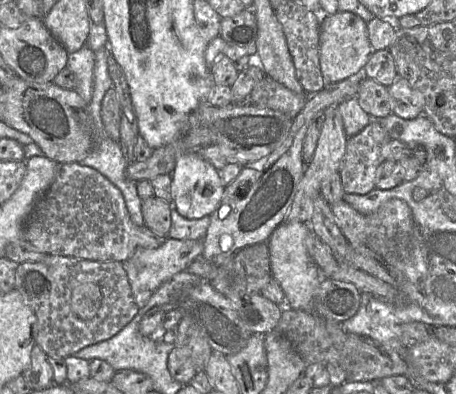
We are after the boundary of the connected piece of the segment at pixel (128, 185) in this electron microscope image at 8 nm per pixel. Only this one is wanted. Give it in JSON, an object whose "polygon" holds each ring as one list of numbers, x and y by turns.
{"polygon":[[94,133,94,146,93,150,89,155,83,159,80,164,94,168,105,176,112,184,114,184,122,193,126,208,129,212,132,222,138,226,144,225,144,219,141,211,141,199,138,196,137,192,137,182,131,179,128,179,125,176,125,170,127,169,129,163,124,157,120,143,113,141,109,138,106,133,101,134,101,137,96,137]]}

